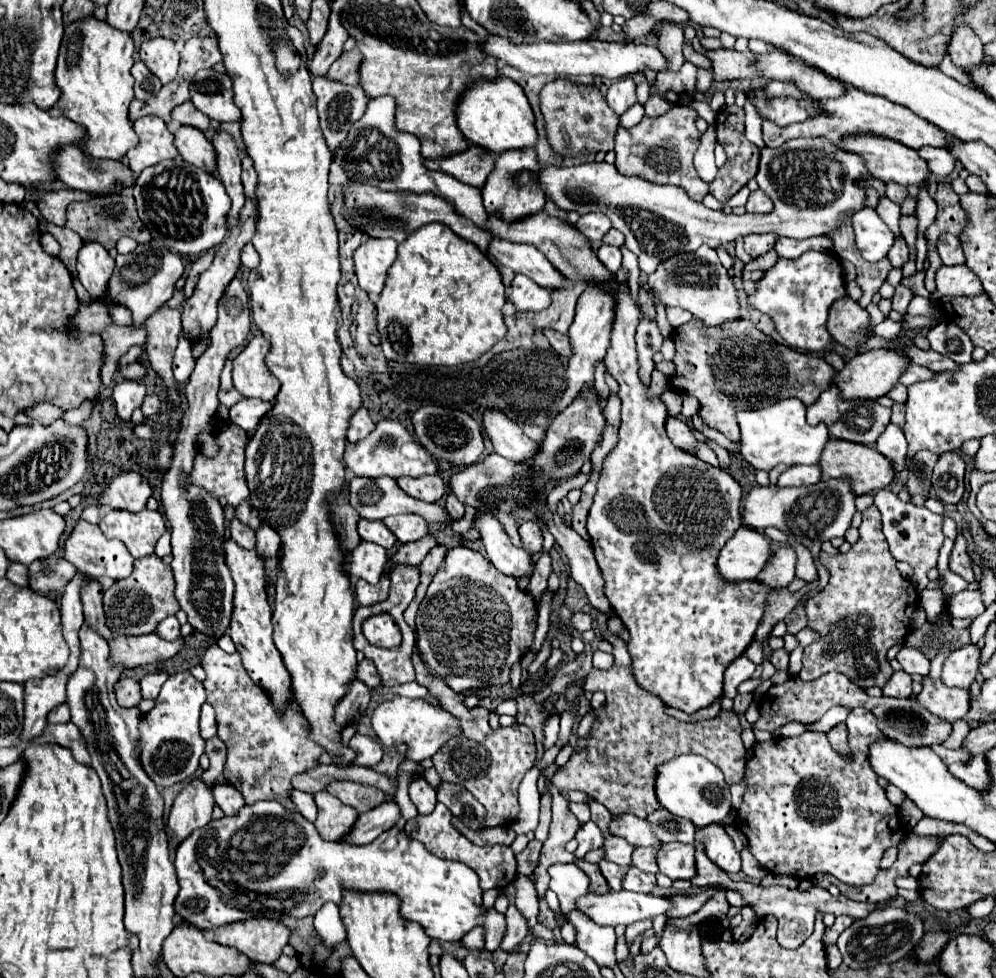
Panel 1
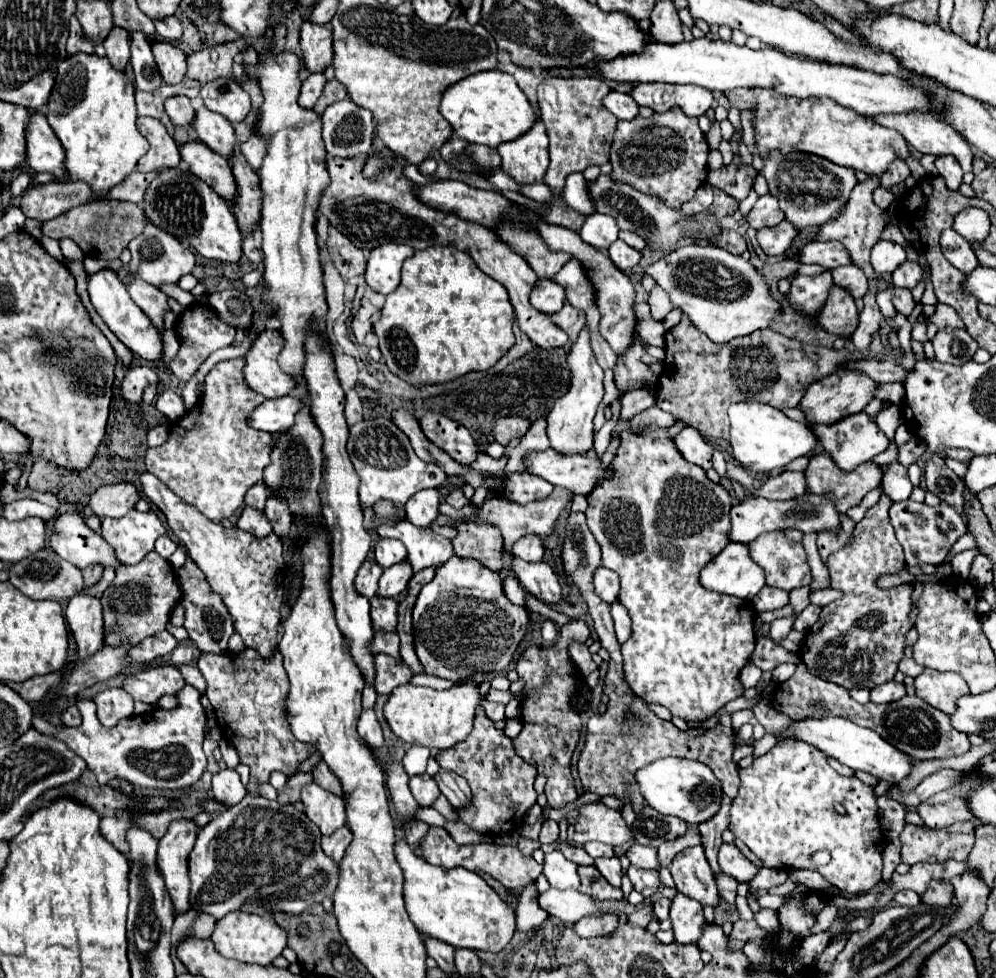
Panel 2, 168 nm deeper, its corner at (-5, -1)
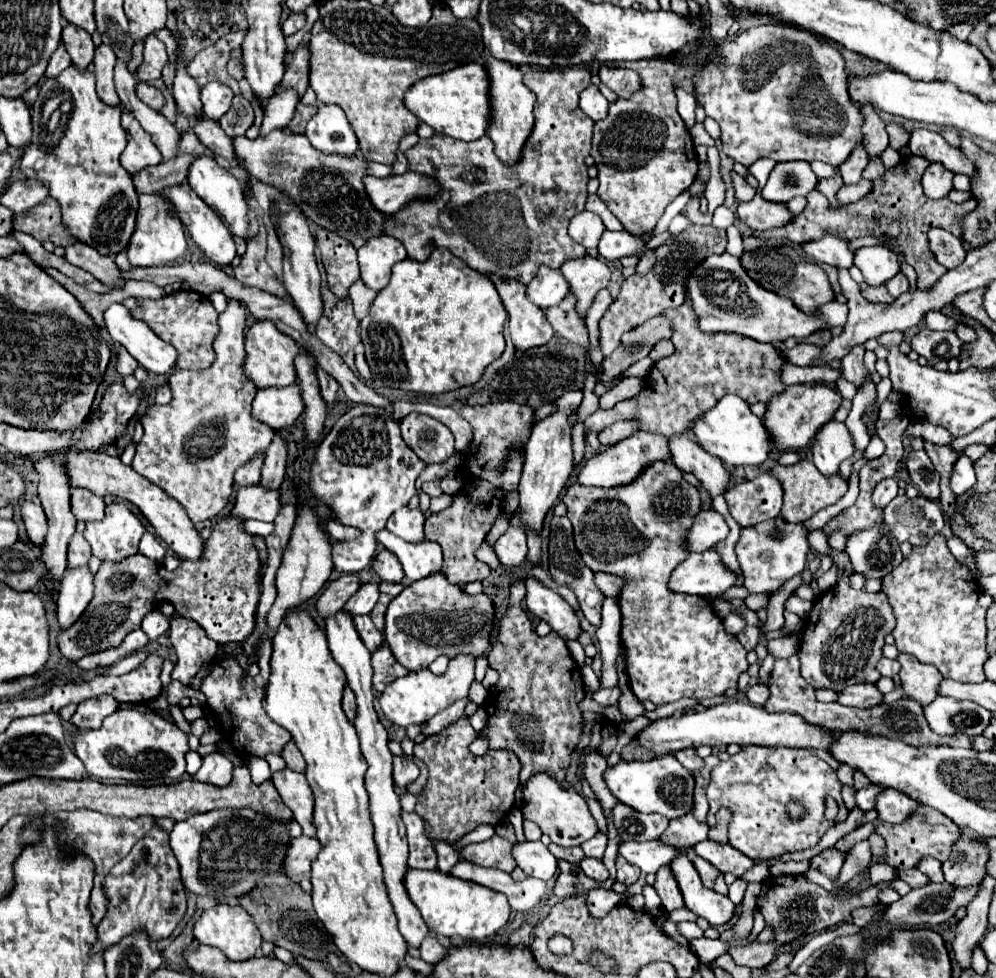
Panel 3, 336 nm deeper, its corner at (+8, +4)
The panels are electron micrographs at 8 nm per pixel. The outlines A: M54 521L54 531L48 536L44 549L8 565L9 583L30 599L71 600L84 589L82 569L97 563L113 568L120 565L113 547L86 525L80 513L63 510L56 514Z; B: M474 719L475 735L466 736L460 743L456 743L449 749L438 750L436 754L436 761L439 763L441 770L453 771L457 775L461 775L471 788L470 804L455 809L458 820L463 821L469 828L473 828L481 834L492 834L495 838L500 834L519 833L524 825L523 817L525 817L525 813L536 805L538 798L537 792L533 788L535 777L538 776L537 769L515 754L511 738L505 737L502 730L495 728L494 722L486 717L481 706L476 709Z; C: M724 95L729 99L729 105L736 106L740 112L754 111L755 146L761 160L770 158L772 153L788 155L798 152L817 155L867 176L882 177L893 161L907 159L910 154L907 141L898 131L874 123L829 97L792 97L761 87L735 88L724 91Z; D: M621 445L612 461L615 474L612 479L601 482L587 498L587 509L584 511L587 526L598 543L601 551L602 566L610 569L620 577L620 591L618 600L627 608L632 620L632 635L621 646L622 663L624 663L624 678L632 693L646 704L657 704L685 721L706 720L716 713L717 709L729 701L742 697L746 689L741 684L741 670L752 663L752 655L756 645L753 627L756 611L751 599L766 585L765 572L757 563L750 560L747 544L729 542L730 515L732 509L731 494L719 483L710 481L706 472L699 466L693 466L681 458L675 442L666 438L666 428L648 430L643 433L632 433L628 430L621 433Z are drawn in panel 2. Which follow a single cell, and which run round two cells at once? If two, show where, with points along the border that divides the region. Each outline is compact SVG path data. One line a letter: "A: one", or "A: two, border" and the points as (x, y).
A: two, border (47, 545), (64, 558), (81, 570)
B: one
C: one
D: two, border (730, 542), (699, 571), (698, 580), (706, 589), (750, 600)

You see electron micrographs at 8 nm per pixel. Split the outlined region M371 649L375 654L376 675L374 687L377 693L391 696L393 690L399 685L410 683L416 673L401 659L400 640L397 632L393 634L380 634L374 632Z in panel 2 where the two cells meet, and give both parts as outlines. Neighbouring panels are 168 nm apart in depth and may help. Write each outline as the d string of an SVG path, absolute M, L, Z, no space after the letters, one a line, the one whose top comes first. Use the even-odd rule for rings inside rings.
M374 632L374 637L370 644L373 654L386 653L386 655L391 655L397 658L397 660L401 659L399 651L400 640L397 632L393 632L393 634Z
M386 653L375 654L375 668L375 691L386 696L391 696L399 685L410 683L411 678L416 675L408 663Z

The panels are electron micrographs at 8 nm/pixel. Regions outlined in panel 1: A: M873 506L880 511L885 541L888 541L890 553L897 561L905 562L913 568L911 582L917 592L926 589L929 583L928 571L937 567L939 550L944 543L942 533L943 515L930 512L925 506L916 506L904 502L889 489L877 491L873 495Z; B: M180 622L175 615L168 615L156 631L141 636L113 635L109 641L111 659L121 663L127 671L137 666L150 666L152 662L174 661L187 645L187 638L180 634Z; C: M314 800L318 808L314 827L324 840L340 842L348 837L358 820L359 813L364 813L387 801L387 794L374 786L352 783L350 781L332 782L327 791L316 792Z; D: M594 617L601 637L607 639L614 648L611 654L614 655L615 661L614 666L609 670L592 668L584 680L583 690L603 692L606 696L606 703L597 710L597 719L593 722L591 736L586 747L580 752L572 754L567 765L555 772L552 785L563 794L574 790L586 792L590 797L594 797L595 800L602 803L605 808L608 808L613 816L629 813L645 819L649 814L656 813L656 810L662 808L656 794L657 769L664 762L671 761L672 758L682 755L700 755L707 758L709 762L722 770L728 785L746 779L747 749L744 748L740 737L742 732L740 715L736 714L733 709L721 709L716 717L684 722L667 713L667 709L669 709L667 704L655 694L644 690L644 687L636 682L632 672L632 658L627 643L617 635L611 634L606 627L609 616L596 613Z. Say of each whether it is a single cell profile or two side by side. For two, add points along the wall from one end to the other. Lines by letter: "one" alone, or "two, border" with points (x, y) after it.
A: one
B: two, border (155, 633), (170, 640), (180, 637)
C: two, border (327, 791), (344, 803), (351, 805), (358, 813)
D: one

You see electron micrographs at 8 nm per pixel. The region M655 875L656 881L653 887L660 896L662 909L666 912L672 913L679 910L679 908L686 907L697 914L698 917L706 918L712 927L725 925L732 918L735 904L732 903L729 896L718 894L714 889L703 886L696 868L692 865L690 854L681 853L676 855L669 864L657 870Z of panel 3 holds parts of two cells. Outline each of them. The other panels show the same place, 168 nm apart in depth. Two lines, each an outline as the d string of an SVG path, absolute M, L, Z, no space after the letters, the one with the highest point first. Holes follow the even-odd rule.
M690 854L676 855L667 865L676 878L684 905L688 910L697 914L698 917L706 918L712 927L725 925L730 921L735 904L729 896L718 894L714 889L703 886L696 868L692 865Z
M662 866L655 875L656 881L653 887L660 896L662 909L672 913L685 907L681 890L678 888L678 883L676 883L676 878L672 875L670 867Z

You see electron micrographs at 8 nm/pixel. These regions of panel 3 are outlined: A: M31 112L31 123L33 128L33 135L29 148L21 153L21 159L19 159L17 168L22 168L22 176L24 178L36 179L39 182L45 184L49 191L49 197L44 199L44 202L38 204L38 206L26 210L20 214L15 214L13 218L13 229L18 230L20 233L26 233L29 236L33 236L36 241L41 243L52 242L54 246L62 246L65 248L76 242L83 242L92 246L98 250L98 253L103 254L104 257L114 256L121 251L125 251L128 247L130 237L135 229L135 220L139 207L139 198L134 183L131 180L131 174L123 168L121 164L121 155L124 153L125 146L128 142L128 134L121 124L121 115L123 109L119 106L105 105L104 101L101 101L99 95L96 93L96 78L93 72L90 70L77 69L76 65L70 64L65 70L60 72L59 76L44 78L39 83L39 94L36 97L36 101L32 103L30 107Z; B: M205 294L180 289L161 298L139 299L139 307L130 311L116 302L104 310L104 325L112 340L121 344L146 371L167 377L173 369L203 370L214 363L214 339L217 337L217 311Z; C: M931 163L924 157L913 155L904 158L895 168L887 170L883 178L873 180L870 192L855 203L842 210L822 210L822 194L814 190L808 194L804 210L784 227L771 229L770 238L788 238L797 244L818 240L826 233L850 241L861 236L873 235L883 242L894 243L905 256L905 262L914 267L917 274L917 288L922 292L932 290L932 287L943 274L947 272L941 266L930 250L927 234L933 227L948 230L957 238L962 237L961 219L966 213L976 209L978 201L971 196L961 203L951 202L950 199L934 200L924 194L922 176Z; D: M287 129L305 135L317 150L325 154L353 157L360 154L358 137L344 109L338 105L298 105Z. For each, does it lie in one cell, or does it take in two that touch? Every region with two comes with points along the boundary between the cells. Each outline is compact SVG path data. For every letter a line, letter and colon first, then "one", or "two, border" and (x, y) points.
A: two, border (49, 197), (53, 197), (58, 202), (63, 223), (78, 241)
B: two, border (131, 311), (134, 317), (141, 319), (175, 349), (175, 368)
C: one
D: two, border (319, 106), (307, 121), (304, 129), (305, 134)

